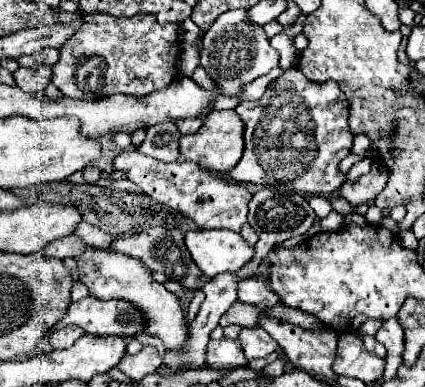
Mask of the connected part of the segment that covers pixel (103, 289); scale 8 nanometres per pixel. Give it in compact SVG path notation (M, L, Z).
M87 247L87 251L81 257L77 257L77 267L81 275L79 281L89 287L89 293L93 297L97 299L119 297L125 301L133 301L133 305L137 305L137 309L141 309L149 317L149 325L145 333L163 339L169 351L181 349L181 345L185 345L187 323L183 317L183 309L179 305L179 299L173 293L169 293L161 283L155 283L151 279L151 271L145 269L145 265L141 265L139 261L123 253L115 253L115 251L105 253L105 251Z

